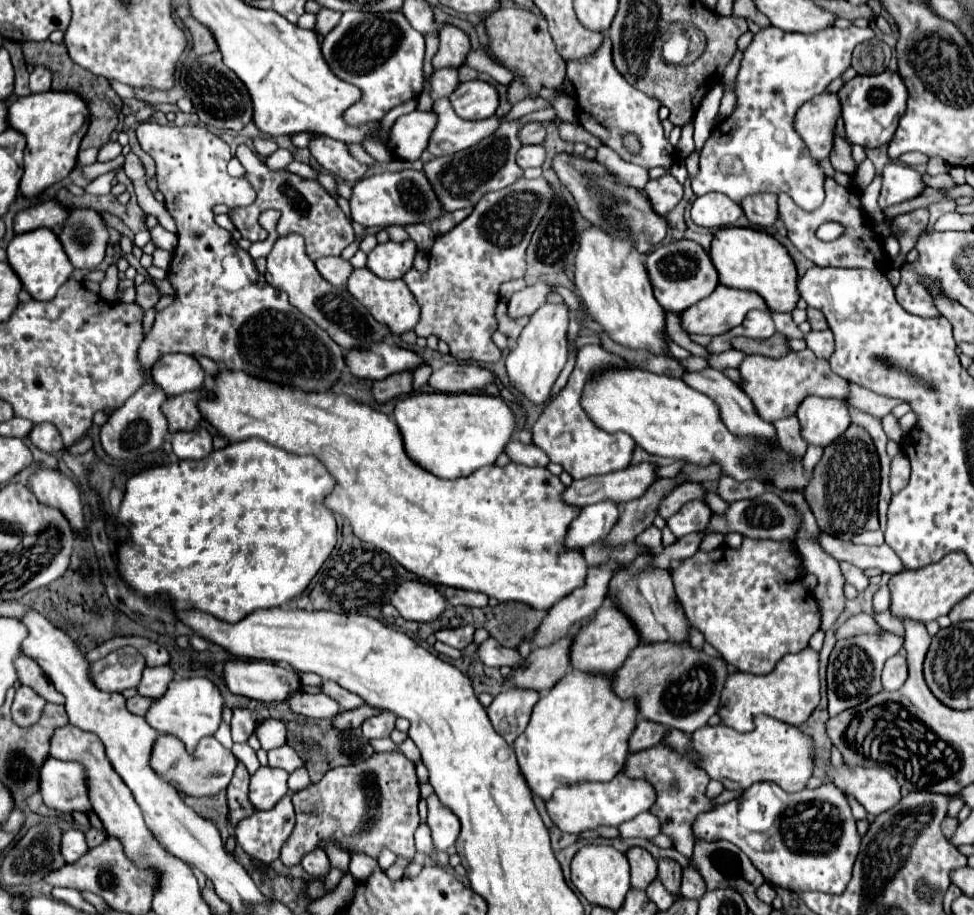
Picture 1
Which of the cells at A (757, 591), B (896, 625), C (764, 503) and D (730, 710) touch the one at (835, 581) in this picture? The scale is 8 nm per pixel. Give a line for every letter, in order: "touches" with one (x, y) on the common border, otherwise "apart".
A: touches (819, 613)
B: apart
C: touches (792, 506)
D: touches (813, 648)

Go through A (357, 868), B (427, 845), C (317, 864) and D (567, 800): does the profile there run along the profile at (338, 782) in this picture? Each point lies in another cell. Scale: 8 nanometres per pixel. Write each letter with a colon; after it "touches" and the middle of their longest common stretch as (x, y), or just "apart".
A: touches (364, 854)
B: touches (413, 839)
C: touches (307, 854)
D: apart

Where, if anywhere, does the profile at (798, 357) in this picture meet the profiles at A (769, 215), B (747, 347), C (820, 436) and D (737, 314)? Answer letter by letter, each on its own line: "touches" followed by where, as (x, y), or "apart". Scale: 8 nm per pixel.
A: apart
B: touches (767, 356)
C: touches (818, 396)
D: apart

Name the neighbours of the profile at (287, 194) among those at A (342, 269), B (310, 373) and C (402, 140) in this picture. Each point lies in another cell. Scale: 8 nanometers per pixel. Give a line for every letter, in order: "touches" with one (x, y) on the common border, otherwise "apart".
A: touches (326, 256)
B: touches (254, 192)
C: apart

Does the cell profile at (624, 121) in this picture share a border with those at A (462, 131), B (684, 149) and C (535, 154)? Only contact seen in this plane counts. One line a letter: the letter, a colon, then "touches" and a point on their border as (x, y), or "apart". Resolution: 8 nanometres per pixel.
A: apart
B: touches (676, 152)
C: apart

